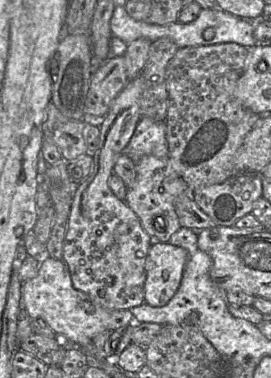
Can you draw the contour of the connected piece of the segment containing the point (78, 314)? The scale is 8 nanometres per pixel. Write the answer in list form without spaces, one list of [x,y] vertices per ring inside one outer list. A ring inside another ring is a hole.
[[[48,255],[40,260],[37,276],[22,284],[21,306],[30,318],[42,319],[58,338],[78,348],[89,348],[99,333],[126,328],[134,321],[129,309],[105,309],[88,294],[75,289],[65,262]]]

